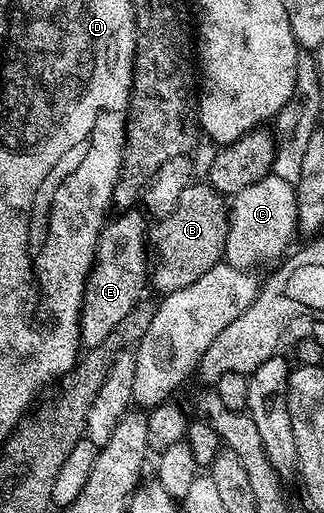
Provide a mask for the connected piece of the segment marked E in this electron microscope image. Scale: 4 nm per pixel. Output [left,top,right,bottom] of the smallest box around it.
[80,209,148,349]

